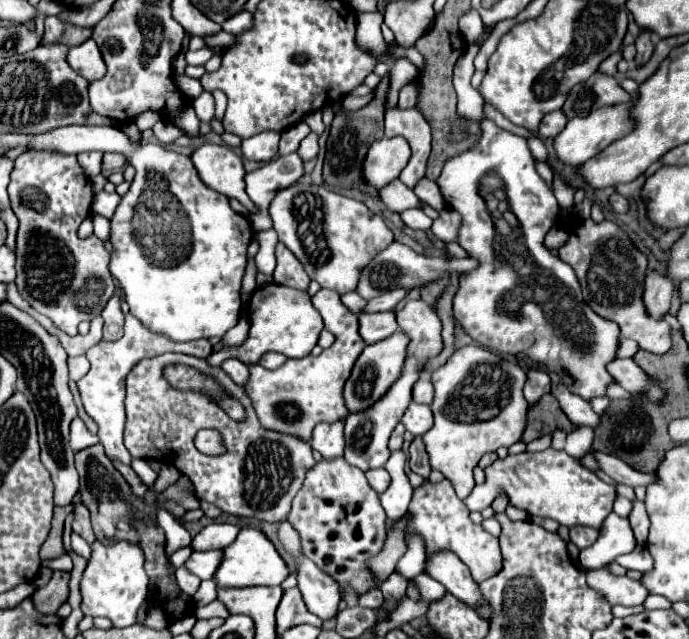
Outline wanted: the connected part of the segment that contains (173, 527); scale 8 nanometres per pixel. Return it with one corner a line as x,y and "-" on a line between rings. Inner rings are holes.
159,511
159,515
157,515
157,519
159,519
159,525
163,527
163,531
165,531
165,535
167,535
167,553
171,555
173,551
177,551
179,547
185,547
185,545
189,545
191,543
191,535
187,533
187,529
185,527
181,527
179,523
177,523
177,519
169,513
169,511

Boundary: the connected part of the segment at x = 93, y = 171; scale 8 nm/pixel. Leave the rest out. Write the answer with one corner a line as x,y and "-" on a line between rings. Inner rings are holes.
95,151
95,153
83,153
77,159
79,159
81,167
85,169
85,173
89,173
89,177
95,177
101,173
101,157
103,157
103,153

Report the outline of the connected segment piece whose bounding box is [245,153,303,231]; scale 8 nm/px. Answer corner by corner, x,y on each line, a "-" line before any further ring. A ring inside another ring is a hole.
297,153
279,155
261,169
255,169
245,175
245,191
253,203
257,203
259,212
250,214
250,221
255,231
272,228
272,221
267,215
269,203
273,201
279,189
293,185
303,175
303,161

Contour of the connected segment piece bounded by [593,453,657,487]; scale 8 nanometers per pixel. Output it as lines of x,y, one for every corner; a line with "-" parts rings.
593,453
601,465
601,469
613,477
617,483
623,483
623,485
629,485
629,487
647,487
651,485
653,481
657,481
657,473
641,473
637,469
633,469
631,465
627,465
625,461
621,461
619,457
613,457
613,455
607,455
607,453

